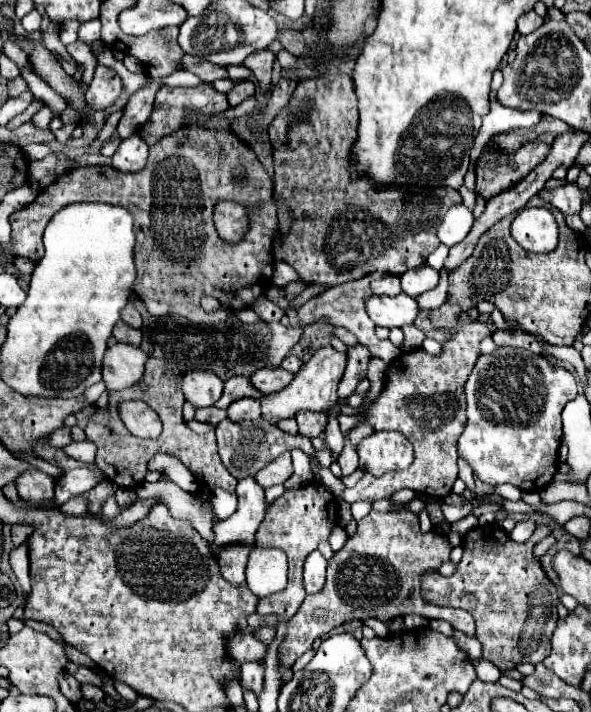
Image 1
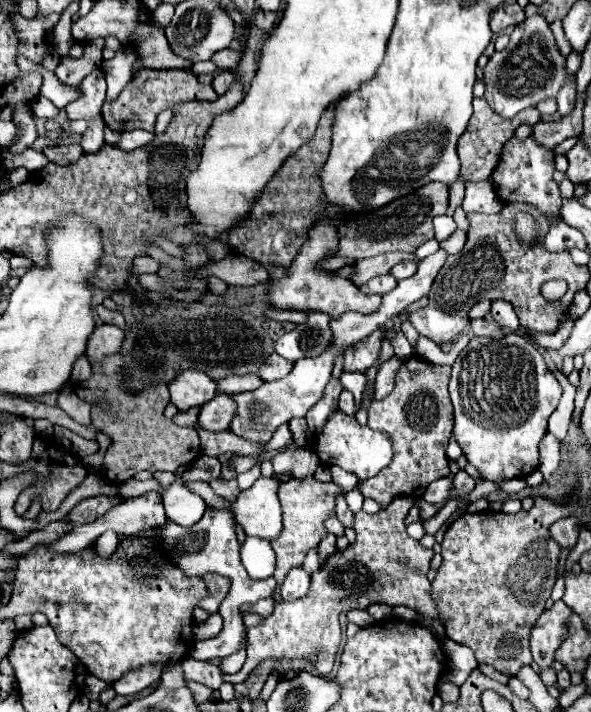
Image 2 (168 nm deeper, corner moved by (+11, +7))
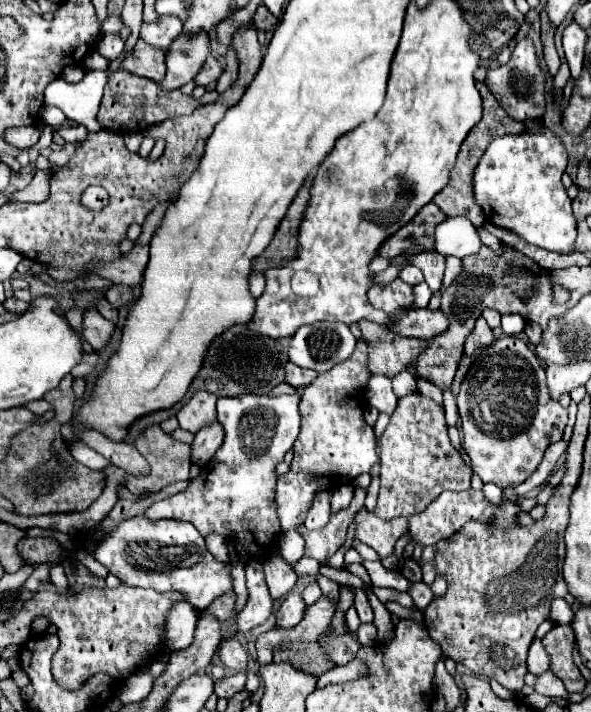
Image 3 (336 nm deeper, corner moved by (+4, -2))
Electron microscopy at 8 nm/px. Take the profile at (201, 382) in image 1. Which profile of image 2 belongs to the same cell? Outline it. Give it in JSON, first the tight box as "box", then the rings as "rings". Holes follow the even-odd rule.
{"box":[170,371,218,411],"rings":[[[182,371],[170,383],[170,401],[178,411],[188,411],[190,407],[200,407],[218,395],[218,383],[208,379],[202,371]]]}

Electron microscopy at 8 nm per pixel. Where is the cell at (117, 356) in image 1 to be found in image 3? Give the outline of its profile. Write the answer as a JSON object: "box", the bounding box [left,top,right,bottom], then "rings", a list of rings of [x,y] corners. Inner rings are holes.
{"box":[83,306,115,350],"rings":[[[91,306],[83,316],[83,338],[93,346],[93,350],[101,350],[111,342],[115,326],[105,320],[95,306]]]}

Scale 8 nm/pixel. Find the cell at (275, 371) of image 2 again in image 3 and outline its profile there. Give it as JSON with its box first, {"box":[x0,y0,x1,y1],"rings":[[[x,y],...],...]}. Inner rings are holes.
{"box":[285,362,317,388],"rings":[[[287,362],[287,376],[285,376],[285,382],[293,388],[305,388],[307,384],[311,384],[313,380],[317,378],[317,372],[315,370],[303,370],[291,362]]]}

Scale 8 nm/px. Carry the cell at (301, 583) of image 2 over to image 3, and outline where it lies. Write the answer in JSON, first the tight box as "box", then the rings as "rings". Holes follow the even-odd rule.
{"box":[277,592,307,628],"rings":[[[289,592],[277,612],[277,626],[285,626],[285,628],[295,626],[303,620],[305,612],[307,612],[307,604],[303,596],[297,592]]]}

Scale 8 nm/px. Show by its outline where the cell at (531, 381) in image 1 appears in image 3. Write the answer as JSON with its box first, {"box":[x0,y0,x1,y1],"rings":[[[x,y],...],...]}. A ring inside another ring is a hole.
{"box":[457,336,567,488],"rings":[[[505,336],[491,344],[485,352],[475,356],[469,372],[461,382],[457,406],[461,416],[463,446],[467,456],[471,458],[473,472],[483,482],[493,482],[499,488],[515,488],[517,484],[525,482],[541,464],[547,446],[559,442],[567,426],[567,410],[557,400],[551,400],[551,394],[547,392],[547,380],[541,360],[525,340],[519,340],[515,336]],[[503,370],[507,370],[507,382],[501,382],[501,374],[505,374]]]}

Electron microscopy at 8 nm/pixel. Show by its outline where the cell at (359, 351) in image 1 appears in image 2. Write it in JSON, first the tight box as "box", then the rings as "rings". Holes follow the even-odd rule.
{"box":[344,329,388,373],"rings":[[[378,329],[366,339],[352,343],[344,353],[344,371],[364,373],[366,369],[370,369],[380,355],[380,347],[382,347],[382,341],[386,339],[386,333],[388,333],[386,329]]]}

